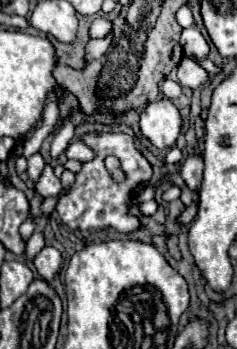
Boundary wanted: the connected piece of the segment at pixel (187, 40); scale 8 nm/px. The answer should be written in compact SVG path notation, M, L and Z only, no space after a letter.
M196 26L182 30L180 44L182 44L182 48L184 48L184 54L186 54L186 56L194 56L194 58L198 58L198 60L208 58L210 46L208 46L208 42L204 40L204 36L200 34L200 30L198 30Z

